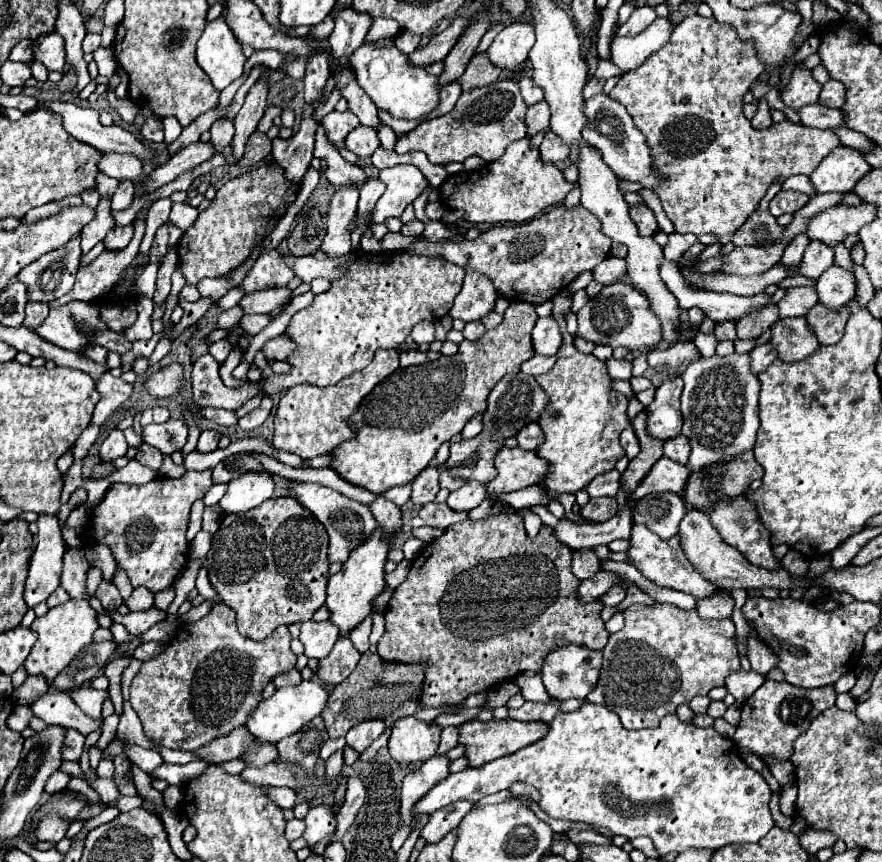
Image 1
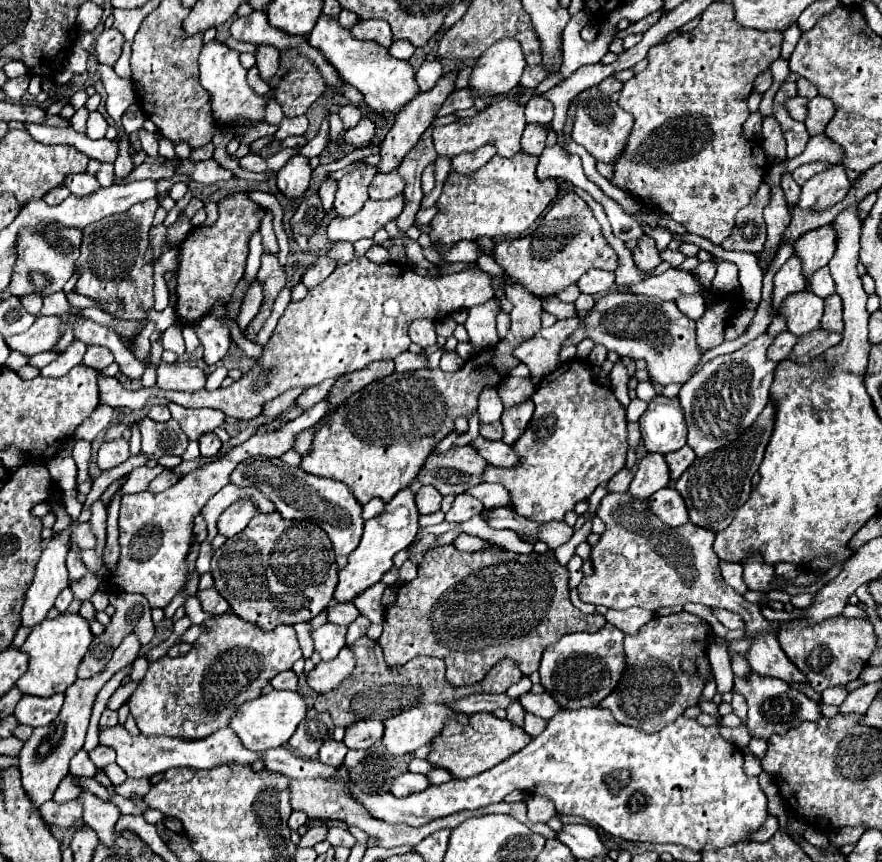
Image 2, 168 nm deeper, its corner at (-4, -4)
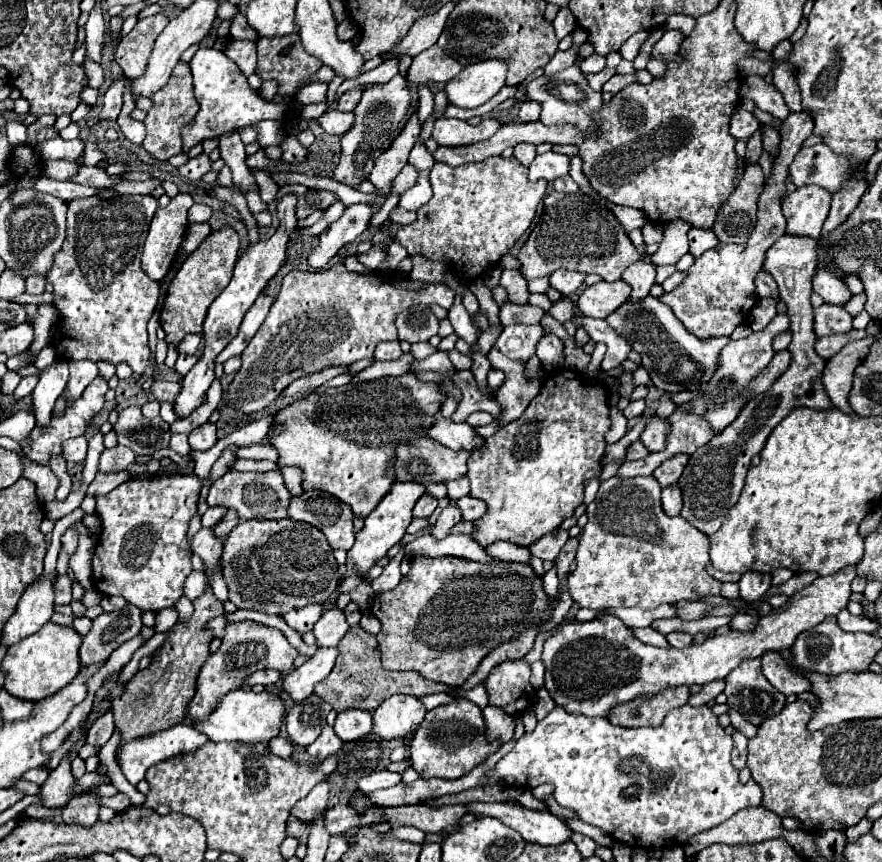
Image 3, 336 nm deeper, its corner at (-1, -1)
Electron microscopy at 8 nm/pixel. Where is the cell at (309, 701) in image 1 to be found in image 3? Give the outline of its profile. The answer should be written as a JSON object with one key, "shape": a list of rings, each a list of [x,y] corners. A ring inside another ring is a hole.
{"shape":[[[231,690],[225,694],[215,710],[201,722],[193,722],[195,730],[201,730],[211,742],[269,742],[271,738],[279,736],[281,720],[285,716],[285,706],[279,696],[273,694],[255,694],[253,690]]]}

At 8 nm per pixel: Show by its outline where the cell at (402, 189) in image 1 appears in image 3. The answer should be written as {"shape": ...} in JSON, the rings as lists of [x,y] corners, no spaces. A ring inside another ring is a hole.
{"shape":[[[353,204],[345,210],[345,214],[333,222],[319,238],[319,246],[309,252],[307,264],[313,270],[325,270],[329,260],[343,248],[347,242],[353,242],[369,224],[373,208],[367,204]]]}

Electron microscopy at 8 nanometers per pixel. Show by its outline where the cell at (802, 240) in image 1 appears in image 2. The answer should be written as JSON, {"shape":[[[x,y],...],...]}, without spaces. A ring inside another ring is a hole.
{"shape":[[[792,255],[774,277],[774,307],[776,307],[776,311],[786,295],[798,293],[804,289],[806,289],[806,281],[804,281],[800,259]]]}

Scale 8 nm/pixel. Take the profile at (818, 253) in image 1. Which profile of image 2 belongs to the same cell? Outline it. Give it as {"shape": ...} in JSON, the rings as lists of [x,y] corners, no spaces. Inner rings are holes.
{"shape":[[[828,267],[824,269],[818,269],[816,273],[812,273],[812,277],[808,277],[808,289],[812,293],[816,293],[818,297],[828,297],[836,291],[834,287],[834,281],[832,281],[832,275],[828,273]]]}

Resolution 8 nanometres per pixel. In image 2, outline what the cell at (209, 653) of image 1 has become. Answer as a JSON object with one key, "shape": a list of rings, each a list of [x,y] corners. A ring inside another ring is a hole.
{"shape":[[[226,611],[218,617],[206,619],[200,627],[204,629],[204,633],[192,643],[192,649],[176,659],[160,657],[158,661],[152,661],[146,671],[146,677],[138,683],[136,691],[128,699],[130,713],[134,715],[142,735],[146,737],[166,735],[166,737],[180,737],[188,741],[204,739],[216,733],[216,729],[228,727],[232,713],[236,713],[236,709],[244,701],[252,701],[260,697],[264,685],[268,685],[274,675],[292,669],[292,665],[302,657],[296,631],[290,625],[278,625],[274,631],[260,631],[248,621],[234,615],[232,611]]]}

